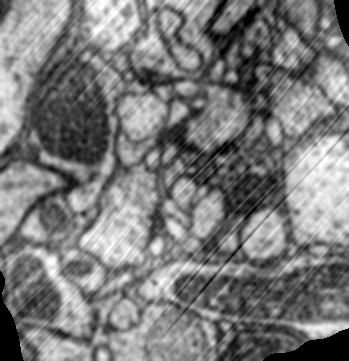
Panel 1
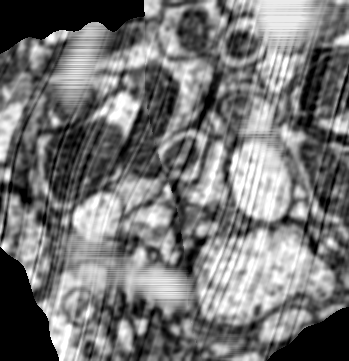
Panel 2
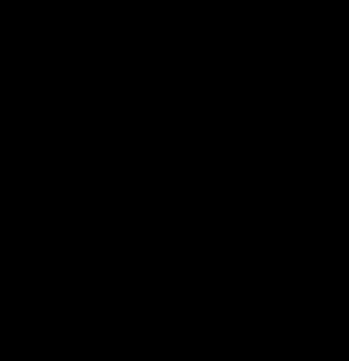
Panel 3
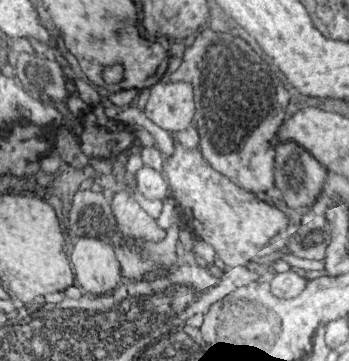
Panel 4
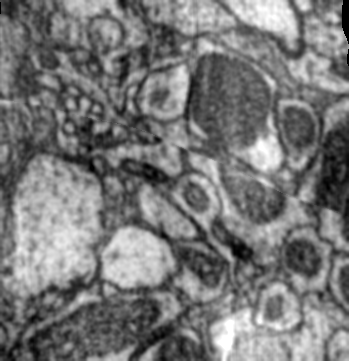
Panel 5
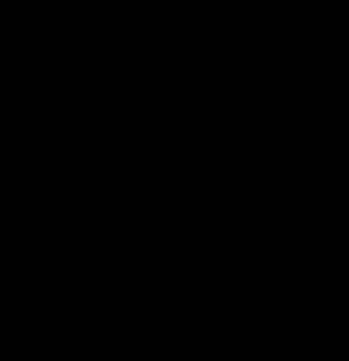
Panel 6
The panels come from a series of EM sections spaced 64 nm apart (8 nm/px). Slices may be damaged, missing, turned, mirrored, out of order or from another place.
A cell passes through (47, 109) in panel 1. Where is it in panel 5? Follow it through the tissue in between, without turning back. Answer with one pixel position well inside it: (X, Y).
(232, 95)

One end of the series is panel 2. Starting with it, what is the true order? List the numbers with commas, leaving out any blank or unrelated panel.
2, 5, 4, 1

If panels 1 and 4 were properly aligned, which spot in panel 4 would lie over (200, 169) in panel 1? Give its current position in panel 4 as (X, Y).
(130, 173)

